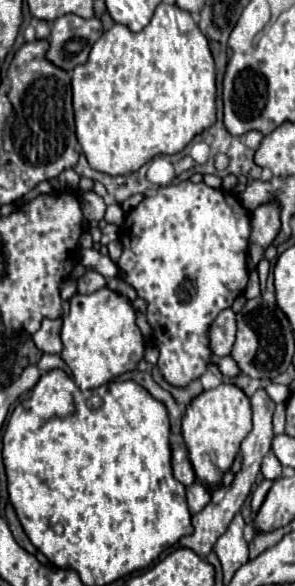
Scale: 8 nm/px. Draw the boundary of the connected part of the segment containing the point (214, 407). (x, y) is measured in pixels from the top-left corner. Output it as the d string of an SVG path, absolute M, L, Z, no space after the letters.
M220 384L214 390L202 392L186 408L186 416L182 418L182 436L188 446L188 458L192 462L196 480L206 484L210 492L222 486L222 476L232 468L232 462L240 452L240 444L248 436L250 428L250 400L232 384Z

